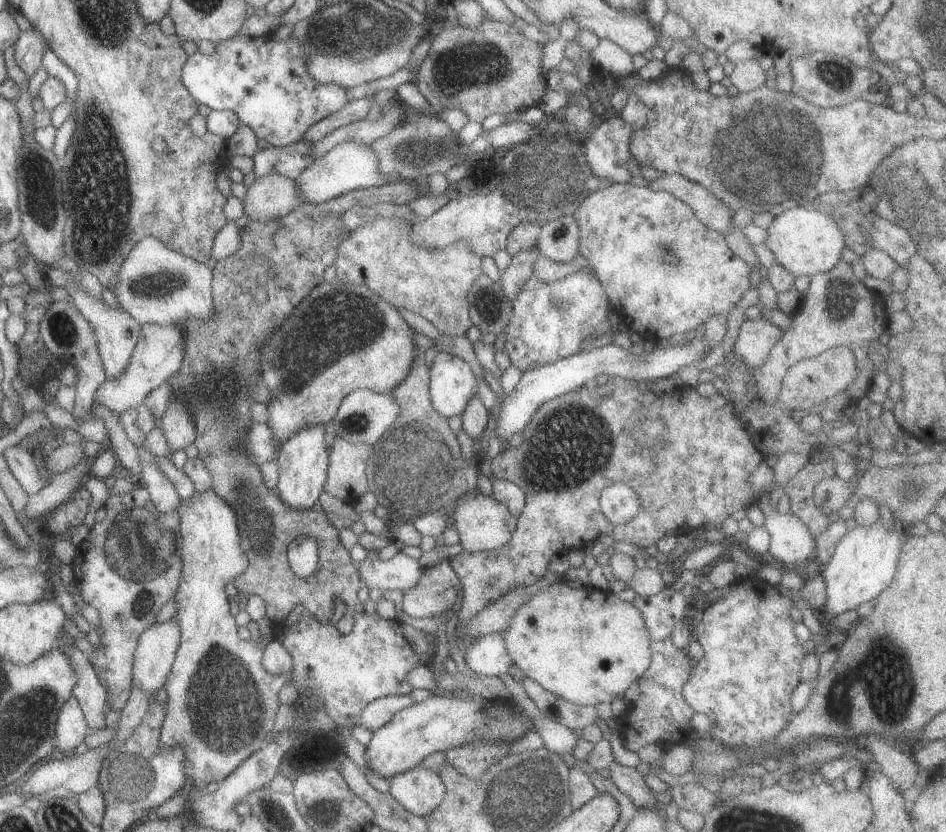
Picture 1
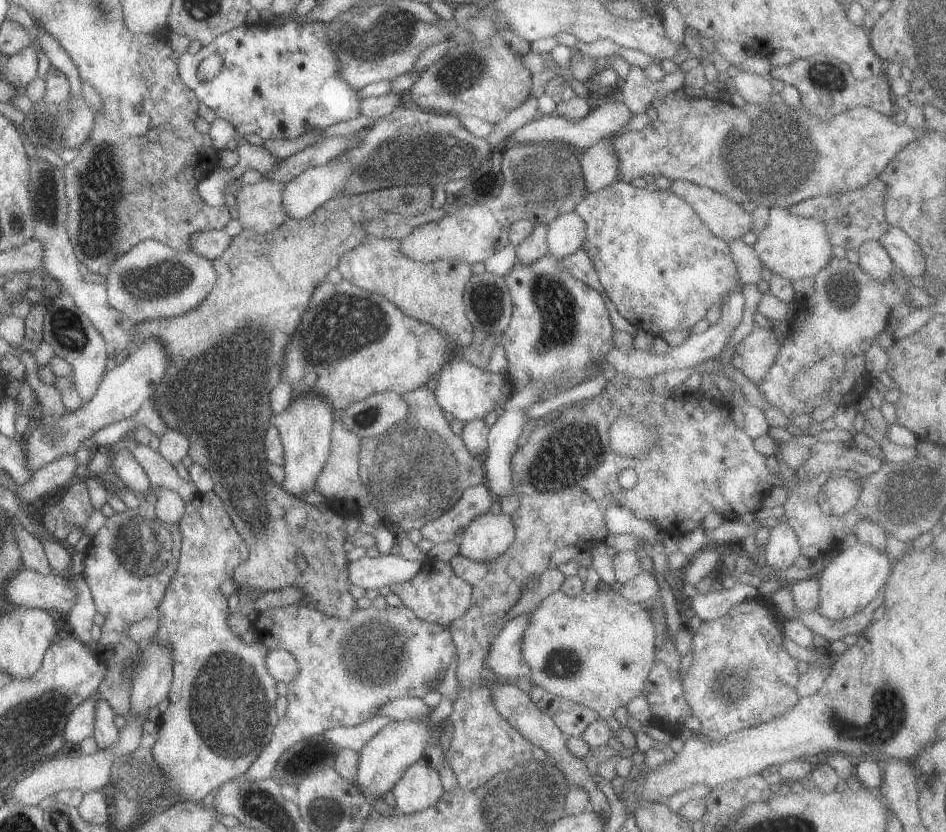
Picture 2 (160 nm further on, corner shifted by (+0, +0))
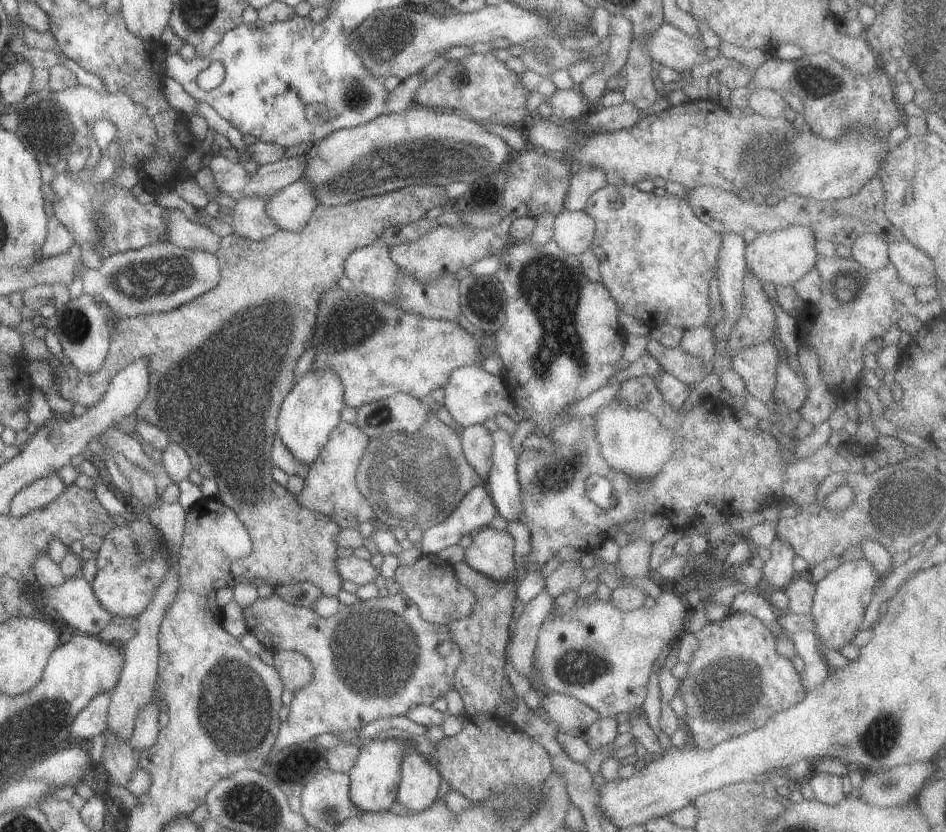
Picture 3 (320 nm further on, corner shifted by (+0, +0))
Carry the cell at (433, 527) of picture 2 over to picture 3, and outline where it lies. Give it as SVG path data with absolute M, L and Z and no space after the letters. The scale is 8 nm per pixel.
M476 485L461 498L457 507L442 522L422 530L419 540L421 554L436 554L443 548L457 544L462 536L489 526L495 512L486 488Z

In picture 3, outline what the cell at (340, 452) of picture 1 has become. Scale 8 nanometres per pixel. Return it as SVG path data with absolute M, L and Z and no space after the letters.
M341 420L329 434L317 459L310 464L303 478L303 489L296 496L297 503L308 510L329 516L341 529L358 529L359 524L365 520L373 520L374 510L367 504L361 492L357 491L354 482L367 442L369 439L357 426Z

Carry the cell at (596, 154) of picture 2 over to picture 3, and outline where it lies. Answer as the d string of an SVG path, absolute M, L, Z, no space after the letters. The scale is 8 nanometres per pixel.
M574 168L568 182L567 193L562 198L562 210L581 211L587 198L605 185L603 171L596 168Z

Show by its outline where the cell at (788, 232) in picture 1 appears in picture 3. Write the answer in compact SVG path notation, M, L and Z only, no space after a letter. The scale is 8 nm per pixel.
M789 225L787 228L777 229L758 235L744 246L744 263L749 271L761 284L785 286L801 278L814 266L815 257L812 232L809 228L799 225Z

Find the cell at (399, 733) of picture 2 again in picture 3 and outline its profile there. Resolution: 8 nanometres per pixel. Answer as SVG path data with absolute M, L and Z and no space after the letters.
M395 738L372 739L365 743L359 751L353 766L348 770L348 793L351 804L359 812L385 812L396 799L396 790L399 782L399 765L403 755L409 752L411 746L403 740Z

